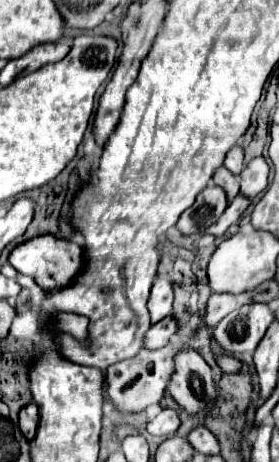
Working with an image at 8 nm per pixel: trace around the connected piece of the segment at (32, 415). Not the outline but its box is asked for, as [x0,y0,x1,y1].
[19,403,39,441]

